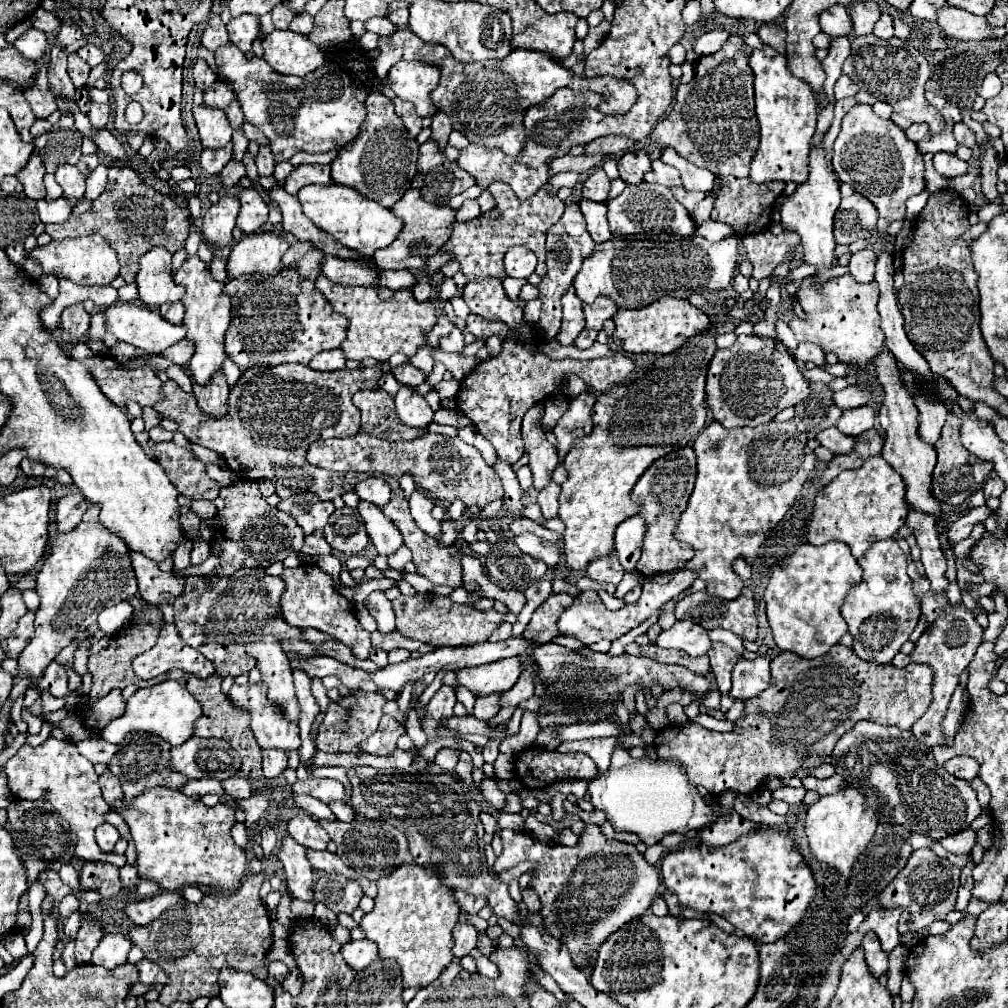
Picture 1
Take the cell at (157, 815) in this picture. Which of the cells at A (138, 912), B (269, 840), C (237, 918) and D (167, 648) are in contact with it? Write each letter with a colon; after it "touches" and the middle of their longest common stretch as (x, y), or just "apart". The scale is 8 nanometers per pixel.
A: touches (171, 891)
B: apart
C: touches (228, 893)
D: apart

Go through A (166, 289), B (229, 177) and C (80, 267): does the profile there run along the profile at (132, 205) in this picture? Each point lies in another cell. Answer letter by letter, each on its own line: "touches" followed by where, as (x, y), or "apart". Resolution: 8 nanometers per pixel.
A: touches (148, 251)
B: apart
C: touches (103, 237)

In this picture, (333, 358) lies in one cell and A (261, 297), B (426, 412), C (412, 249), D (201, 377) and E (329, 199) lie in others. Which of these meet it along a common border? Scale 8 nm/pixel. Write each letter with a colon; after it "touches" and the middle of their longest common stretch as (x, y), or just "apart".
A: touches (323, 351)
B: apart
C: apart
D: apart
E: apart

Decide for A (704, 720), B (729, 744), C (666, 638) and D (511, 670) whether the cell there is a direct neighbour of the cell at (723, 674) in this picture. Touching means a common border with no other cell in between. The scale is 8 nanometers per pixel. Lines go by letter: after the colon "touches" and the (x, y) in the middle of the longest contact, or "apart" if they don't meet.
A: apart
B: apart
C: touches (710, 648)
D: apart

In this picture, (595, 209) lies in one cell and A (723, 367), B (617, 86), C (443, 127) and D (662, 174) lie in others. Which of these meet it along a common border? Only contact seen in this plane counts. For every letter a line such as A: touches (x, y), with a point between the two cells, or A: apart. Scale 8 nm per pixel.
A: apart
B: apart
C: apart
D: apart

